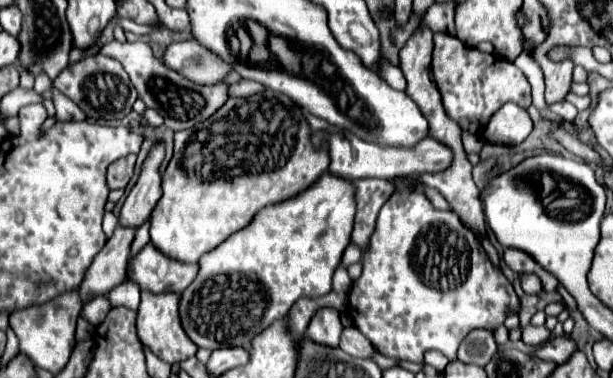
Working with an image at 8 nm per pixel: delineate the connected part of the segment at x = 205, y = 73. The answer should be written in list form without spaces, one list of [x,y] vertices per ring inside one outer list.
[[[196,39],[172,43],[164,55],[164,63],[186,79],[202,85],[218,83],[232,69],[228,63],[204,49]]]

